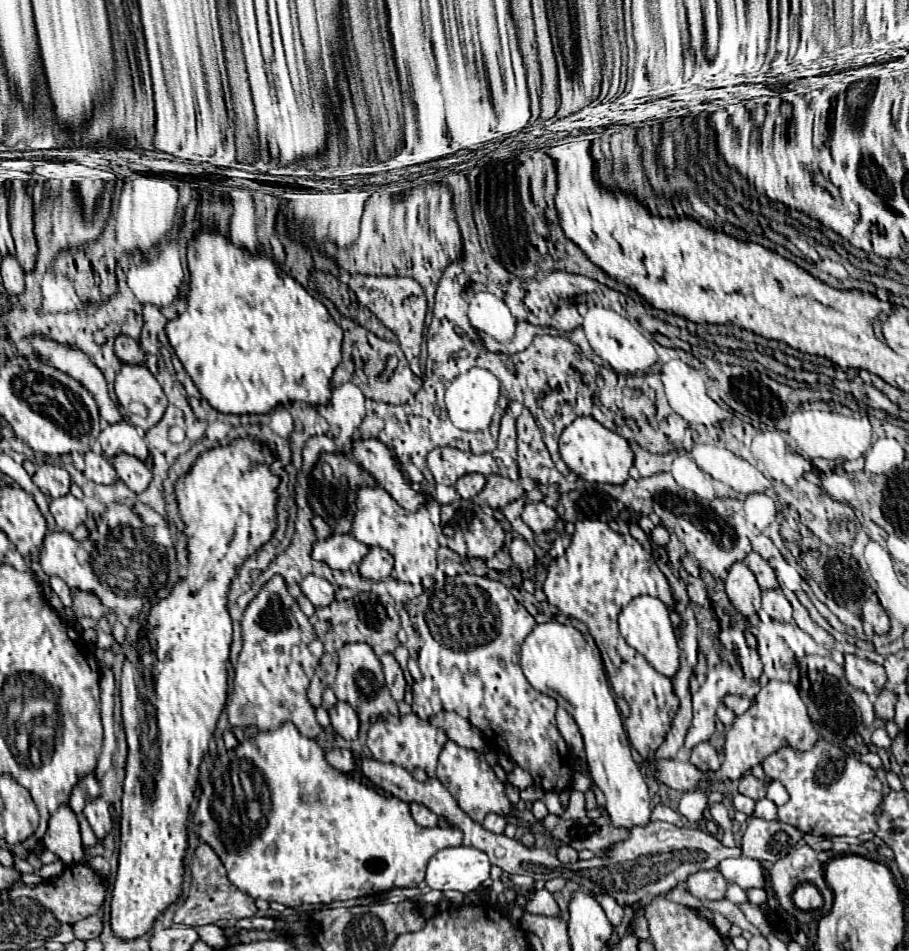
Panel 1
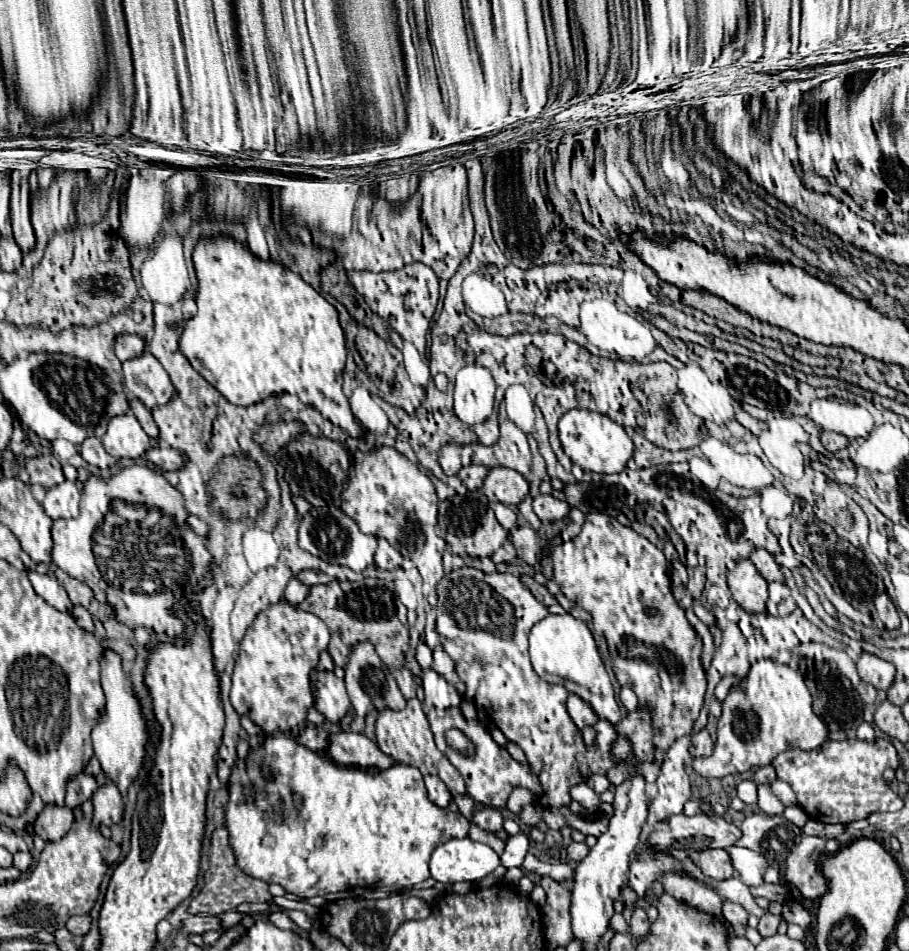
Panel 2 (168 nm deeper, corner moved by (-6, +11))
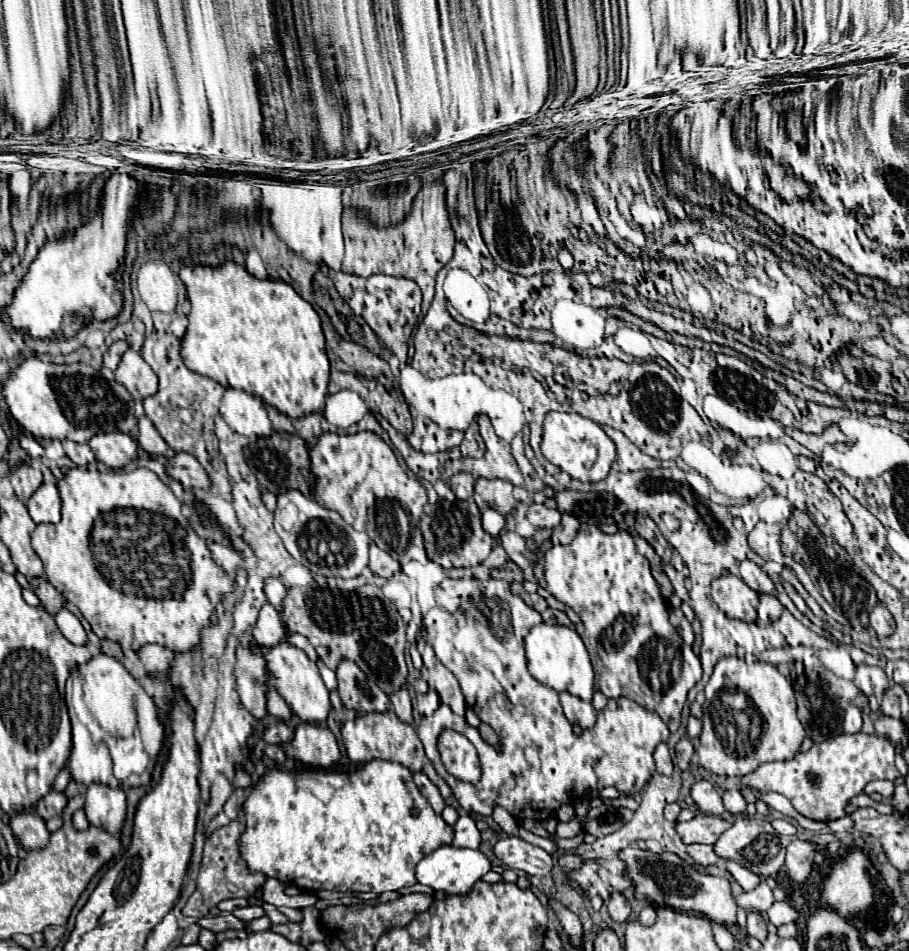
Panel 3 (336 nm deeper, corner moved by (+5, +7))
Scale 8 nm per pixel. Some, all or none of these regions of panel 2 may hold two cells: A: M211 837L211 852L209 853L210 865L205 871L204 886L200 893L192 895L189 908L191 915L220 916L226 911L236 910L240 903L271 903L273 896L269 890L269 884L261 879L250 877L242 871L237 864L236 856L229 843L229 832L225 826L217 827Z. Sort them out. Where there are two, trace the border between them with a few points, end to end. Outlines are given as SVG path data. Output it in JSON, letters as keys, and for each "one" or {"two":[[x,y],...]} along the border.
{"A":"one"}

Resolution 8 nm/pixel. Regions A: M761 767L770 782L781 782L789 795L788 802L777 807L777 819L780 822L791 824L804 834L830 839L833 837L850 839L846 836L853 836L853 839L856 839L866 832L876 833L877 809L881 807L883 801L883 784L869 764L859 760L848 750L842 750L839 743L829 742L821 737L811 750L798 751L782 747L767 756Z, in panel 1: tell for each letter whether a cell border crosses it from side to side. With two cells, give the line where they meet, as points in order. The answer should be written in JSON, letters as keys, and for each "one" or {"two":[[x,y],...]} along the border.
{"A":"one"}

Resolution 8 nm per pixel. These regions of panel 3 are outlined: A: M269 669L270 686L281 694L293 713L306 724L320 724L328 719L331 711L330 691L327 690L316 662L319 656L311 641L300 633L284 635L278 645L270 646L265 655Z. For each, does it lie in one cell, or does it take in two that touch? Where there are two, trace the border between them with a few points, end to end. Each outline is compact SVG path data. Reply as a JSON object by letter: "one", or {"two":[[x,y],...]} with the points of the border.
{"A":{"two":[[281,642],[285,641],[296,646],[315,662]]}}

